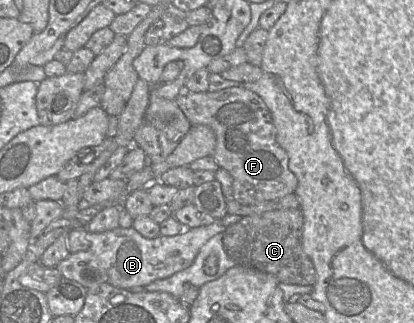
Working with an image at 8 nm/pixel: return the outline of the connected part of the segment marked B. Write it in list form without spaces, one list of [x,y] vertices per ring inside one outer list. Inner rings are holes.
[[[221,221],[209,225],[189,228],[175,236],[160,235],[148,239],[134,228],[118,227],[101,233],[88,232],[89,251],[98,259],[108,276],[108,282],[114,287],[129,290],[134,287],[145,287],[153,281],[167,278],[193,264],[200,249],[225,227]]]

